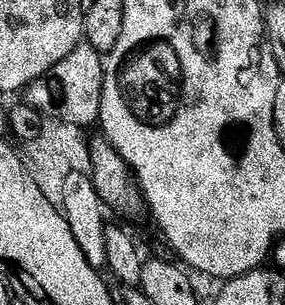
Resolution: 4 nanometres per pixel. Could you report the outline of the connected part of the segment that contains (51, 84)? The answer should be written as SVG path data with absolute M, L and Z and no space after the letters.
M88 43L75 47L69 57L62 59L48 75L33 82L27 88L27 104L45 119L77 125L84 129L99 120L103 100L106 66L103 56Z

